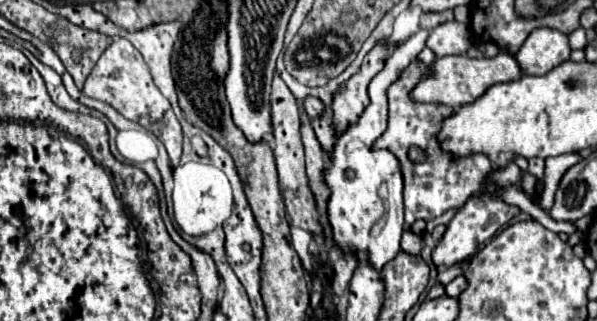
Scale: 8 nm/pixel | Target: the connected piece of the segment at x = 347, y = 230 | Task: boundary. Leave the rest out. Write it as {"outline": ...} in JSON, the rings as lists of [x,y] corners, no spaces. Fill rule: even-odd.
{"outline":[[[418,30],[412,38],[392,48],[384,62],[384,68],[370,80],[368,96],[370,104],[358,116],[358,122],[348,124],[348,128],[336,138],[330,150],[330,162],[322,170],[322,178],[330,190],[326,202],[328,222],[332,228],[332,238],[338,248],[346,252],[364,252],[370,264],[380,270],[386,262],[394,260],[400,252],[400,236],[404,230],[404,204],[402,204],[402,174],[400,162],[390,150],[376,150],[374,142],[386,132],[388,122],[388,100],[386,92],[392,82],[416,60],[418,52],[426,46],[428,30]],[[356,204],[360,204],[356,208]],[[348,210],[350,214],[348,222]]]}

